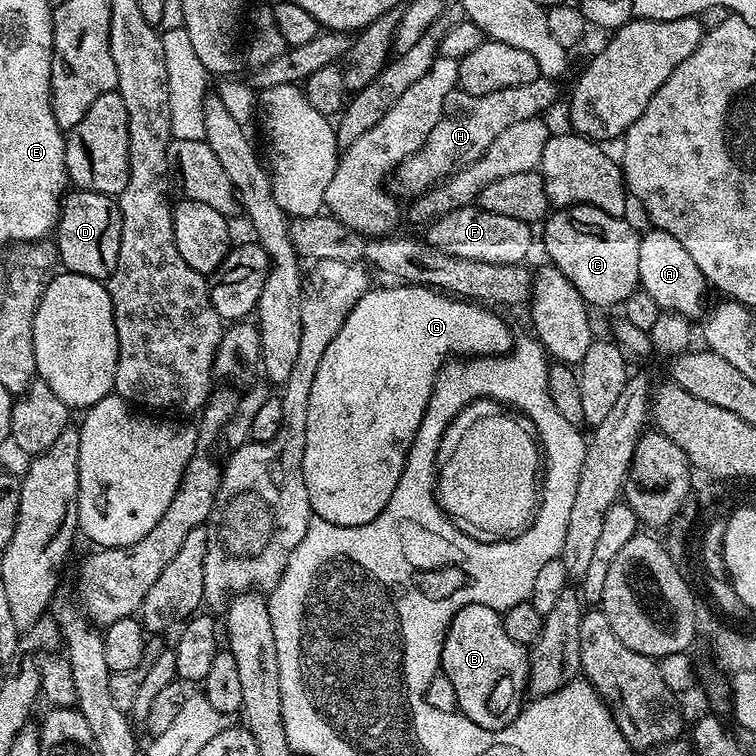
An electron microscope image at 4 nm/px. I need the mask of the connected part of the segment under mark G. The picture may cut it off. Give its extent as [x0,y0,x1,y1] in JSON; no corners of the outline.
[302,282,514,526]

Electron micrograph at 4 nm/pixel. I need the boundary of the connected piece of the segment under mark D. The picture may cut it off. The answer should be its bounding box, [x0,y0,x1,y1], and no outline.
[54,190,122,281]

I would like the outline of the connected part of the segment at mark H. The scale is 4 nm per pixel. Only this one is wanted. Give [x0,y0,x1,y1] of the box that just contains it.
[388,78,556,202]

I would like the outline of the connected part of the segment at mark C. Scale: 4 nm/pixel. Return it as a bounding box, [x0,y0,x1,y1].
[542,204,641,308]

